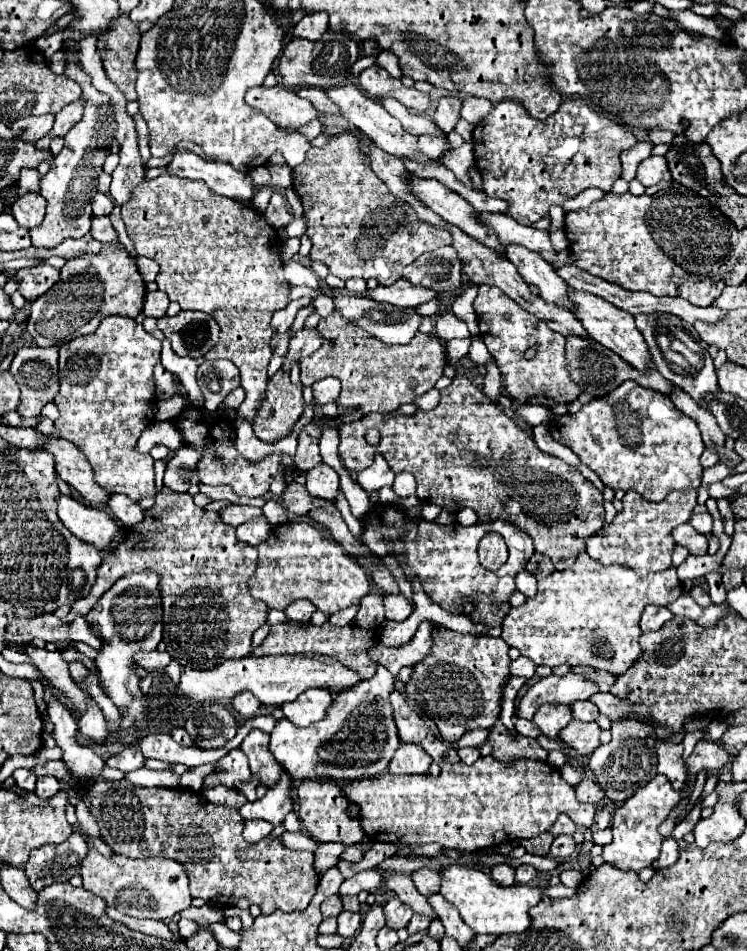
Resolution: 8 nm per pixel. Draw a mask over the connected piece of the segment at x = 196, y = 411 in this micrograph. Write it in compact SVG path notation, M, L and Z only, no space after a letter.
M187 405L179 417L175 417L175 427L183 437L183 445L189 445L197 451L201 451L201 463L197 463L199 481L207 485L231 485L237 495L247 497L259 497L269 491L269 485L273 483L275 475L281 469L281 459L285 461L285 453L271 453L259 463L247 461L237 449L235 449L235 429L227 425L227 417L221 411L209 413L203 407Z

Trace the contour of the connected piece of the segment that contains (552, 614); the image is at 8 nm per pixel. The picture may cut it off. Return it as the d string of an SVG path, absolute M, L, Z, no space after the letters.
M579 553L569 569L553 571L545 579L539 579L539 591L531 601L509 609L501 637L535 665L589 665L621 675L641 657L639 619L645 605L669 605L681 593L683 587L673 567L639 577L629 567L605 567L587 553Z

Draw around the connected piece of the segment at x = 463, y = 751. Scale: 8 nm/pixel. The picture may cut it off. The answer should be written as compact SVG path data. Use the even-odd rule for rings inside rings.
M459 747L459 749L457 749L457 755L459 755L459 759L461 759L463 763L467 763L467 765L473 765L473 763L481 757L479 749L475 749L475 747Z

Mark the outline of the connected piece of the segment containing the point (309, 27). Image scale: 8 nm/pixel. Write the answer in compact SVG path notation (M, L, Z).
M309 13L295 25L293 35L309 39L309 41L317 41L327 29L329 29L327 13Z

